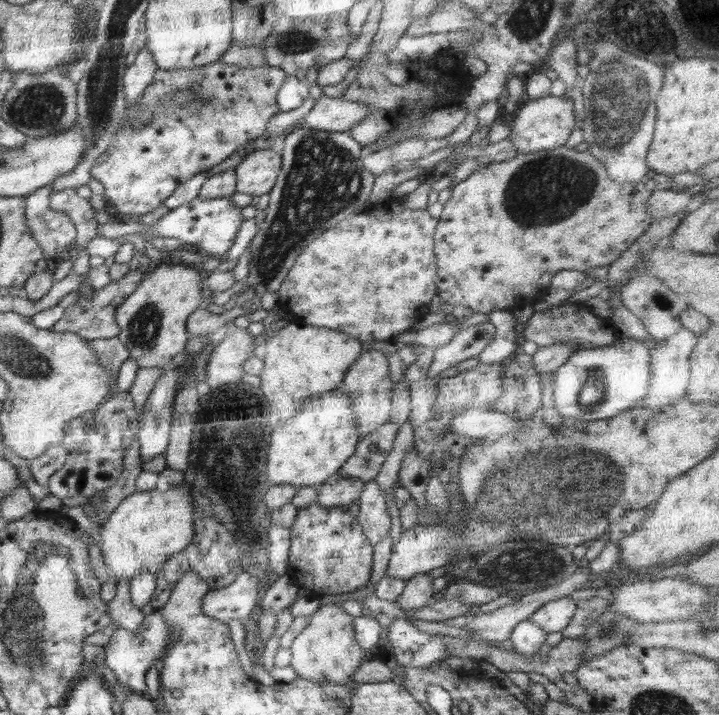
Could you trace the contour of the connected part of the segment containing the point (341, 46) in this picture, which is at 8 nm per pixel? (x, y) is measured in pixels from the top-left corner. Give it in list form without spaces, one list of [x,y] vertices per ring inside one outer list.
[[[281,16],[273,26],[273,31],[262,40],[264,58],[268,65],[282,69],[289,77],[295,68],[308,69],[313,66],[320,70],[332,60],[346,56],[346,49],[357,37],[347,29],[346,22],[340,19],[326,19],[326,22],[315,18],[294,19]]]

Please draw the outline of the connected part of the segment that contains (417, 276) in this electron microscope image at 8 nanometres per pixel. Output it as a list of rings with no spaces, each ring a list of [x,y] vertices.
[[[392,197],[389,201],[384,201],[380,205],[375,205],[366,209],[363,213],[355,214],[339,223],[335,228],[322,232],[318,238],[310,242],[308,246],[302,250],[302,253],[292,268],[288,271],[286,278],[282,281],[280,288],[277,290],[279,295],[278,306],[281,310],[287,312],[302,324],[314,326],[322,329],[331,329],[348,334],[362,342],[370,340],[392,340],[399,334],[409,331],[416,322],[420,322],[429,314],[428,304],[434,297],[437,297],[437,268],[438,258],[434,255],[434,240],[433,236],[436,231],[436,226],[440,220],[430,216],[427,210],[411,210],[404,208],[404,197]]]

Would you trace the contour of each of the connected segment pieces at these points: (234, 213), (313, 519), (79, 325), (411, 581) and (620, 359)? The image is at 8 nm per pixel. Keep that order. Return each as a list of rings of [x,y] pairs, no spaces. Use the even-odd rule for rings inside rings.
[[[231,197],[202,199],[194,198],[176,209],[170,209],[166,216],[162,217],[149,229],[140,234],[145,240],[152,240],[157,236],[166,240],[177,238],[180,247],[186,247],[208,252],[208,256],[220,257],[224,259],[229,249],[235,242],[237,233],[241,228],[244,218],[240,209],[234,206]]]
[[[313,501],[306,508],[297,509],[294,522],[289,526],[290,548],[289,565],[286,574],[296,579],[297,585],[309,592],[322,592],[323,595],[340,595],[363,588],[372,574],[372,547],[367,541],[357,518],[350,515],[345,506],[324,508],[318,501]]]
[[[130,270],[120,280],[111,280],[104,288],[95,290],[89,297],[78,295],[76,302],[64,309],[64,316],[50,330],[52,332],[76,334],[86,340],[117,337],[120,328],[116,321],[116,309],[126,300],[127,296],[136,290],[143,275],[144,272],[141,270]]]
[[[428,572],[414,575],[406,581],[402,594],[394,602],[404,611],[422,608],[430,604],[432,594],[436,590],[432,587],[433,578]]]
[[[620,337],[610,346],[582,349],[554,373],[554,404],[563,417],[578,422],[612,418],[631,409],[649,391],[651,364],[649,348],[644,342]]]

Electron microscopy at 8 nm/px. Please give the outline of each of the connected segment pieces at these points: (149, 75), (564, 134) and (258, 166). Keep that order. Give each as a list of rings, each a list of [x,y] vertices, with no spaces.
[[[145,46],[139,49],[134,63],[127,67],[123,74],[122,86],[126,106],[137,104],[139,98],[144,94],[146,87],[150,86],[154,73],[158,69],[152,53]]]
[[[548,95],[538,100],[529,101],[525,106],[519,108],[512,122],[510,140],[520,152],[526,154],[537,150],[553,149],[565,144],[568,136],[576,127],[574,117],[574,103],[566,96],[558,97]]]
[[[262,147],[247,154],[235,169],[235,192],[252,197],[269,194],[279,175],[281,160],[281,153]]]

